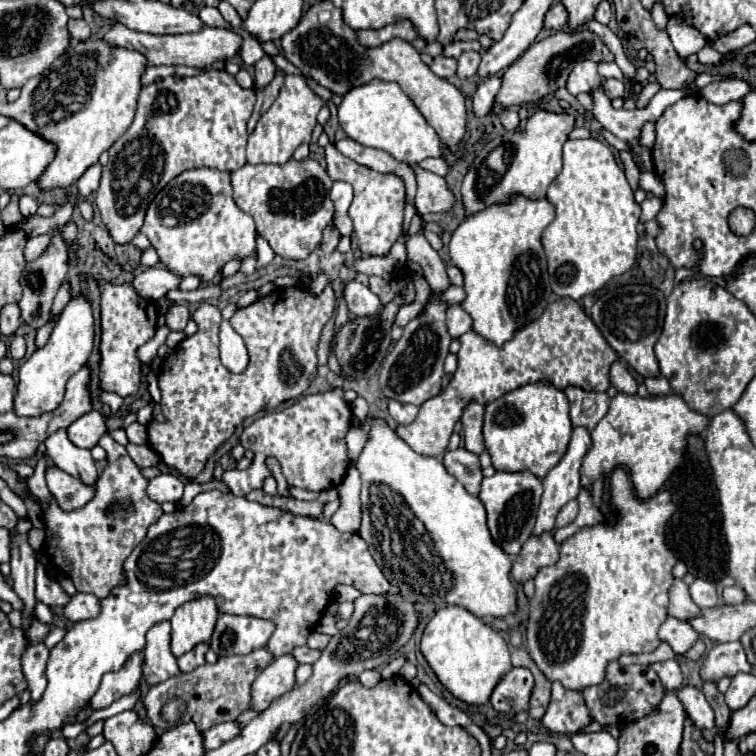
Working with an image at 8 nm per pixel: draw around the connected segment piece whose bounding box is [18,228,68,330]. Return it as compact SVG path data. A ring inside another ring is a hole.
M56 228L52 232L52 240L50 240L48 248L42 252L40 258L28 262L26 268L24 268L24 276L20 276L22 300L18 304L20 304L20 310L22 310L22 320L26 324L30 324L32 328L38 330L40 326L44 326L48 322L52 300L54 300L60 284L64 282L66 272L68 272L68 248L66 248L66 244L64 244L58 228Z

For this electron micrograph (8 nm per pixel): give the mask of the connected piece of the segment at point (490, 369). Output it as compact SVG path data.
M558 298L548 304L542 318L518 330L516 336L500 350L472 330L462 334L458 340L462 344L458 352L458 370L450 384L436 398L430 398L420 406L412 424L396 428L398 436L410 444L412 450L424 456L440 456L446 450L454 424L460 420L470 402L486 406L504 396L504 392L536 382L550 382L558 390L576 386L586 392L606 392L610 388L610 366L620 358L602 338L600 330L586 316L582 306L568 298Z

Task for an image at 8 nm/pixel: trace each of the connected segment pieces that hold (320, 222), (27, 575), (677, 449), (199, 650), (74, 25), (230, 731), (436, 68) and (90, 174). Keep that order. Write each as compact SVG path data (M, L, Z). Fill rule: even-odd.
M292 158L286 164L246 164L230 172L230 184L236 206L254 218L258 234L270 244L274 254L286 260L308 258L320 246L324 228L332 226L332 180L326 168L314 158Z
M18 520L10 550L12 550L12 572L10 578L14 580L14 592L18 598L24 602L22 614L24 616L34 616L36 608L36 598L34 598L34 570L36 570L36 558L34 550L28 544L28 530L30 530L30 520Z
M618 394L612 398L608 414L592 430L592 448L586 452L580 468L580 486L592 494L592 484L604 476L608 478L612 470L626 468L630 482L634 486L636 498L652 498L674 468L682 462L686 448L686 436L698 434L710 418L690 410L680 396L666 398L640 398Z
M202 642L202 644L194 646L190 652L186 652L184 656L180 656L180 658L178 658L178 666L180 666L180 670L182 670L182 672L192 672L194 668L202 666L208 648L210 648L208 642Z
M70 20L68 30L70 30L72 38L76 38L76 40L88 40L90 34L92 34L90 26L84 20Z
M224 722L224 724L216 724L210 730L202 732L204 736L204 750L214 750L218 746L222 746L224 742L236 738L240 732L240 726L236 722Z
M436 56L430 64L430 70L440 76L440 78L450 78L456 74L456 58L446 58L446 56Z
M94 164L94 166L90 166L90 168L82 174L82 178L76 182L78 194L80 194L82 198L86 198L86 196L90 196L92 192L96 192L98 182L100 182L100 172L102 172L102 166L100 166L100 164Z

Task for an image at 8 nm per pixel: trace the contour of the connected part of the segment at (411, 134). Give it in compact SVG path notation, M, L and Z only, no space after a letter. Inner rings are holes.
M370 80L360 88L352 88L352 92L346 92L342 96L342 104L338 106L338 120L348 138L364 146L384 150L396 160L410 166L426 158L436 158L442 150L440 138L434 128L424 120L424 116L396 82Z

